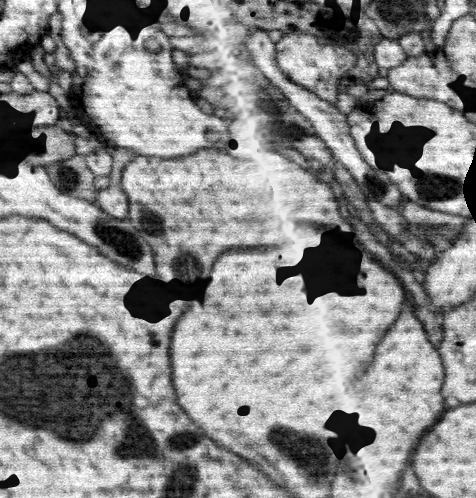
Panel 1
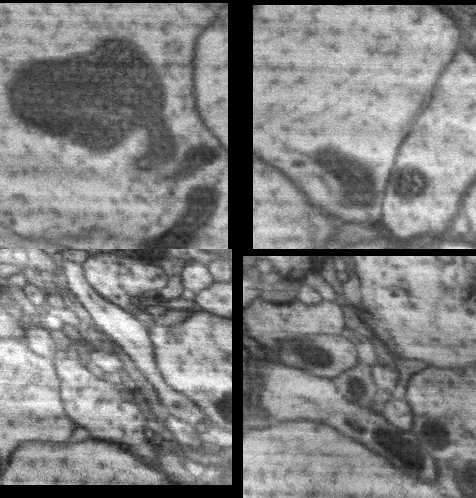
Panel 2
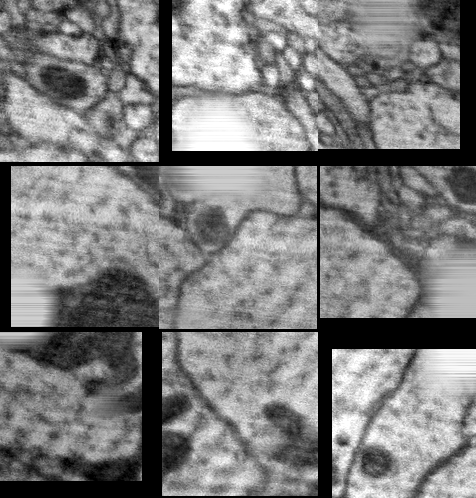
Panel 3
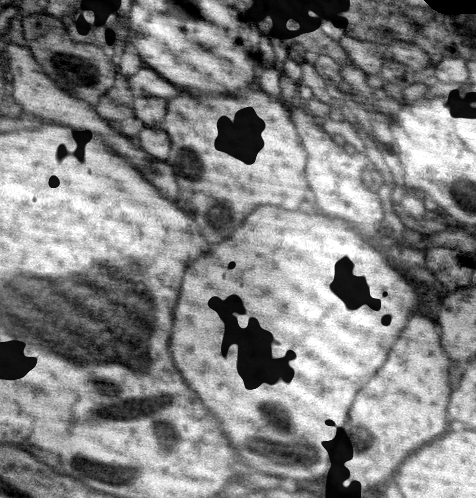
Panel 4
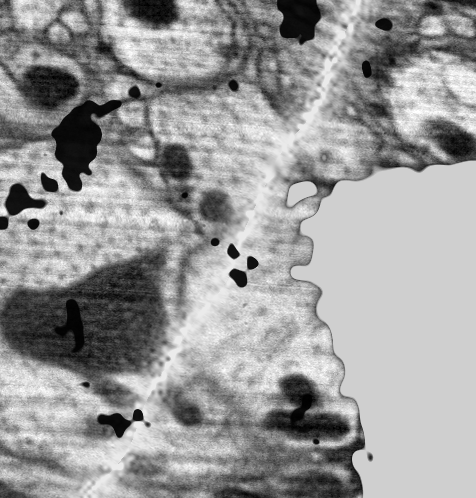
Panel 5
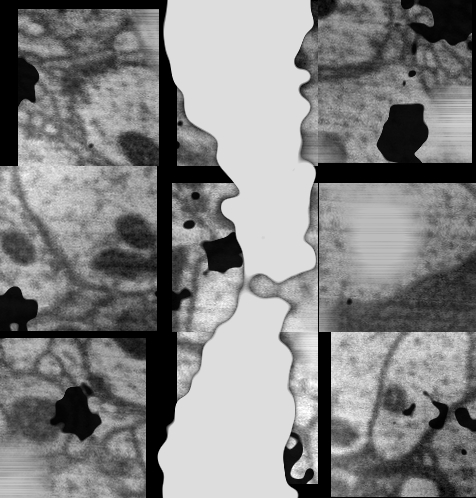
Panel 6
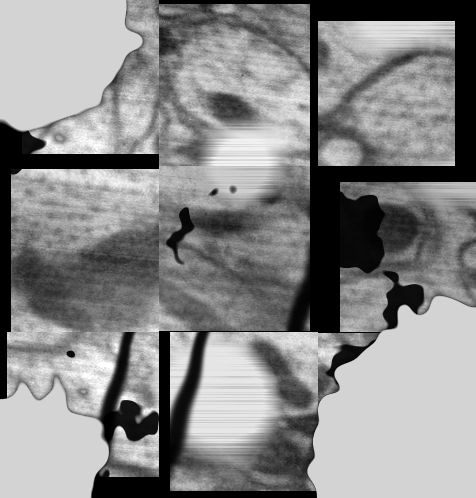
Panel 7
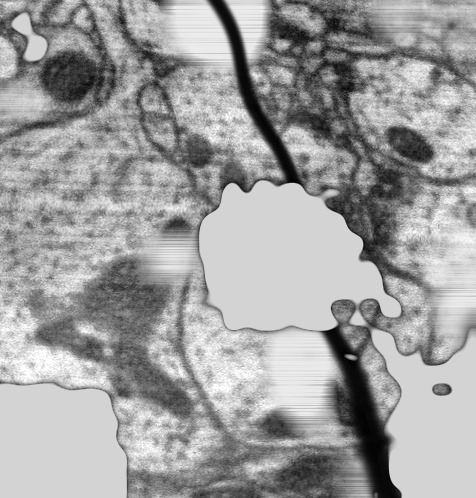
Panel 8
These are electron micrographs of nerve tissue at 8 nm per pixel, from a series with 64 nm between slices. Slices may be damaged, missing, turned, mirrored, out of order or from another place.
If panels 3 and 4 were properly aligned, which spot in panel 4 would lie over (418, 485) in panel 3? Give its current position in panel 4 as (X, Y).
(399, 467)

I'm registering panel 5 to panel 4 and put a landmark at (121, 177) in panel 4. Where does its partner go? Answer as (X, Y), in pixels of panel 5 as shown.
(111, 183)

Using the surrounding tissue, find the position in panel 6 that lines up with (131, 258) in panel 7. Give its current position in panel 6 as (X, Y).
(442, 303)

